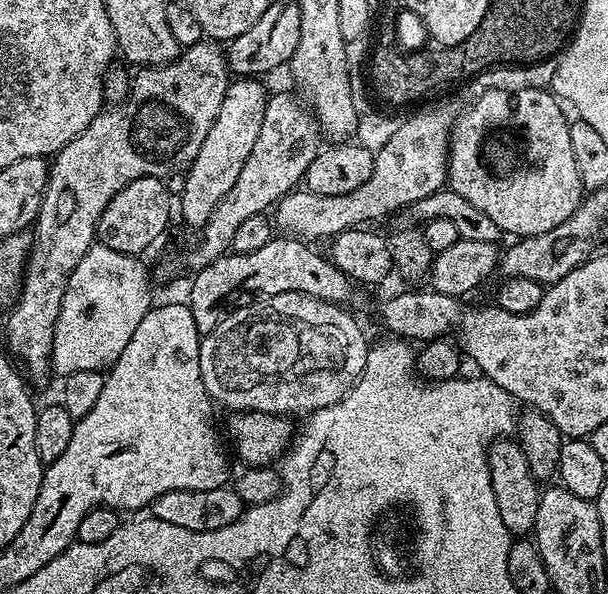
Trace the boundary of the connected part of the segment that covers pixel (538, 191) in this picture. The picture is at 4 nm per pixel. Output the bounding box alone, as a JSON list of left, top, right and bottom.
[448,88,583,239]

